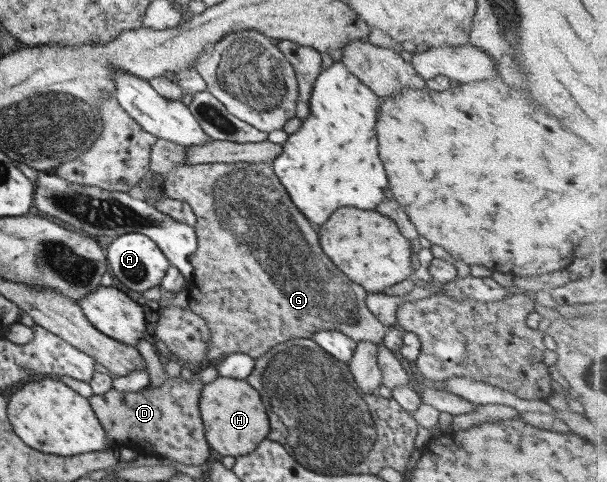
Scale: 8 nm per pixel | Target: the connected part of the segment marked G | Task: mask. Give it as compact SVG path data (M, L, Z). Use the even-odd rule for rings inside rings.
M159 138L152 144L150 150L150 170L162 176L163 186L161 191L164 196L185 201L195 215L194 233L196 234L196 249L190 257L190 262L194 269L193 276L191 276L188 288L186 289L186 297L188 302L187 308L191 309L197 316L200 316L204 320L203 322L205 322L207 329L209 329L211 339L206 350L207 360L215 362L217 359L235 352L241 352L256 359L265 354L265 351L269 350L271 346L289 339L311 338L315 331L336 331L354 340L356 343L359 341L369 341L377 344L382 340L386 328L366 308L364 303L366 292L363 290L363 287L351 282L334 264L329 262L329 257L319 250L317 234L311 230L311 226L307 224L303 214L291 204L283 186L281 186L278 178L273 174L269 162L258 162L257 164L254 162L187 164L184 163L185 153L186 150L183 146ZM263 330L265 332L275 330L275 334L287 334L287 336L255 336L255 334L261 334ZM245 336L251 336L251 338L255 336L253 340L257 340L257 348L251 348L245 342Z

